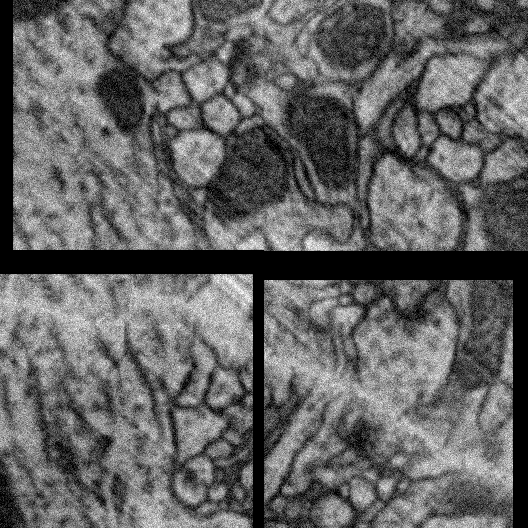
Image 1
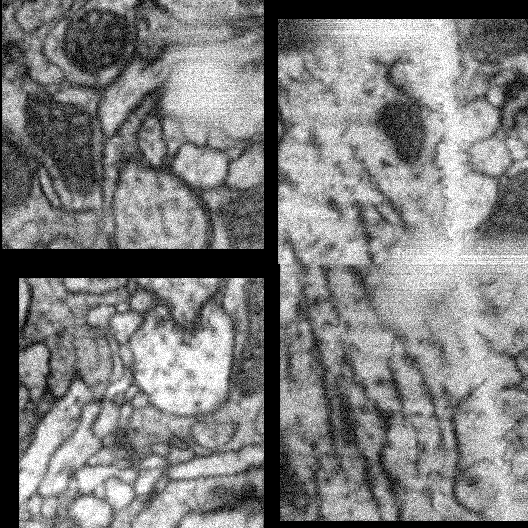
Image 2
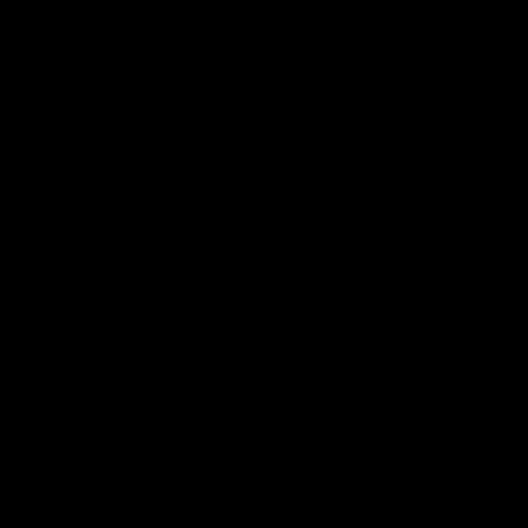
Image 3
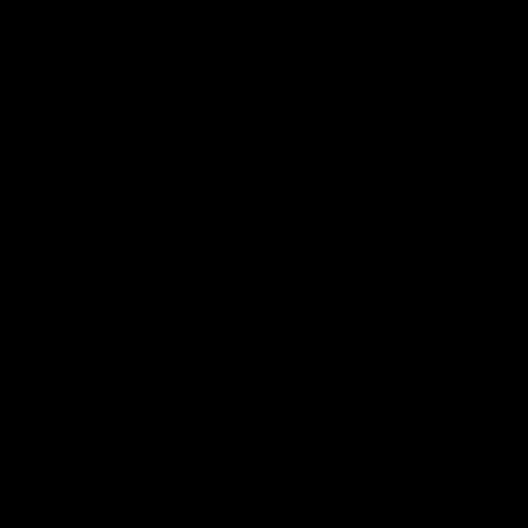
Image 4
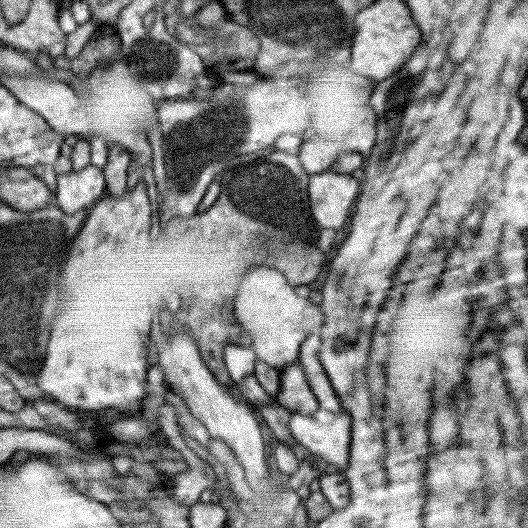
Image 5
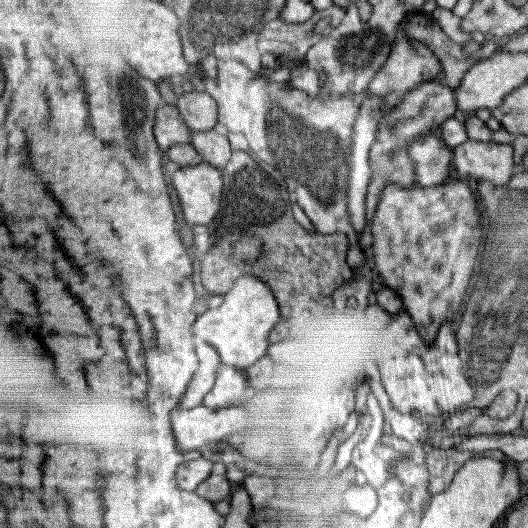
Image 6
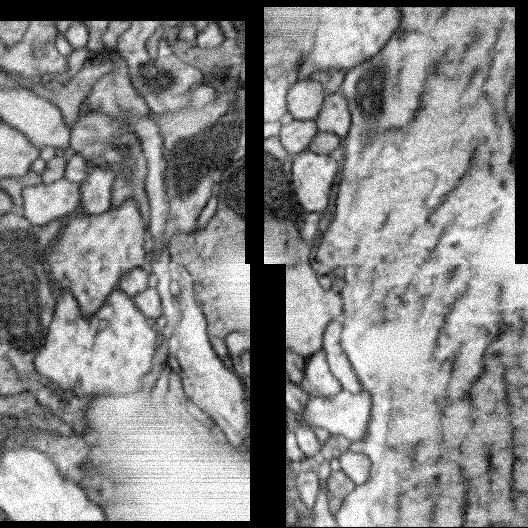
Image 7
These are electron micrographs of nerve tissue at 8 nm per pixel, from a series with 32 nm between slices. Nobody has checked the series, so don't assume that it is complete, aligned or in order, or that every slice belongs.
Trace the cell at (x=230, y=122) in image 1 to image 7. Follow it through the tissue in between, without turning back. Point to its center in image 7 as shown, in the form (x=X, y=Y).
(x=293, y=138)

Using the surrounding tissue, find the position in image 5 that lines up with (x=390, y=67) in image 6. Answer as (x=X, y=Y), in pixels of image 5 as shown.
(x=131, y=79)

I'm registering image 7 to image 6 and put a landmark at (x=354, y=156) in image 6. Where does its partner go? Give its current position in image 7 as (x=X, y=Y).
(x=158, y=163)

